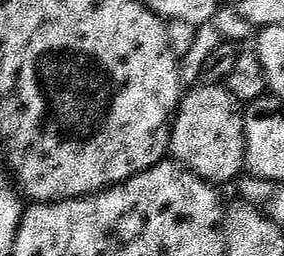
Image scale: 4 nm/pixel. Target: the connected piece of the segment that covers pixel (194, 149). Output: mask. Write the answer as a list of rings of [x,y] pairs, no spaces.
[[[202,85],[184,94],[171,122],[171,157],[214,187],[236,182],[245,169],[245,114],[219,85]]]

